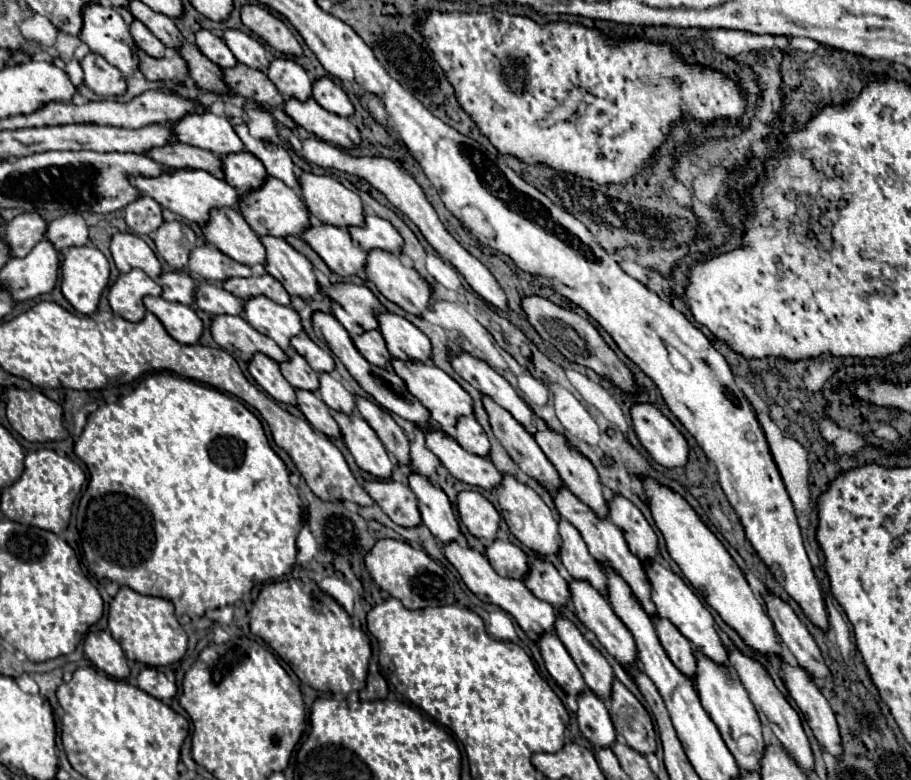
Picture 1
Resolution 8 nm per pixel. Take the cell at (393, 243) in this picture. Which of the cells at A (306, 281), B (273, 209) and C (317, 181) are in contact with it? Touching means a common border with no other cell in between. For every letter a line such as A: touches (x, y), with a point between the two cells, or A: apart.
A: apart
B: apart
C: touches (356, 225)

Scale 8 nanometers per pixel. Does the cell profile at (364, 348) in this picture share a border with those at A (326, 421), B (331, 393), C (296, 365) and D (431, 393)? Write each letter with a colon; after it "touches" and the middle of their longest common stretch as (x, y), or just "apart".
A: apart
B: apart
C: apart
D: touches (388, 364)

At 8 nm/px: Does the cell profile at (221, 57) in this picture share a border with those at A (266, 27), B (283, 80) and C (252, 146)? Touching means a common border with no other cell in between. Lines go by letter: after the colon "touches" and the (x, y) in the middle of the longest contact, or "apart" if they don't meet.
A: apart
B: apart
C: apart

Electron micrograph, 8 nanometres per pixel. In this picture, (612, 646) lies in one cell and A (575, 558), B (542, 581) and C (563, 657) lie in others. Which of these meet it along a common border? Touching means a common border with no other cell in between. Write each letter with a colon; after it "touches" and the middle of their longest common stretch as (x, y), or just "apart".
A: touches (589, 583)
B: touches (569, 592)
C: apart

